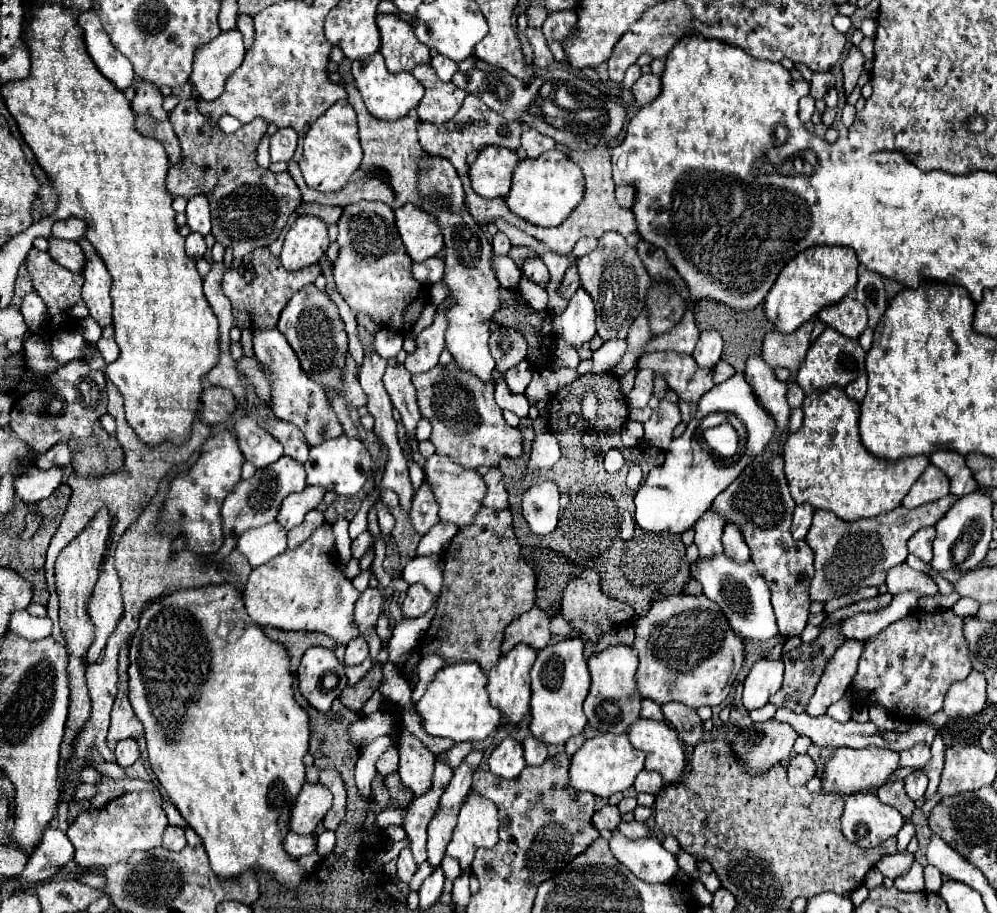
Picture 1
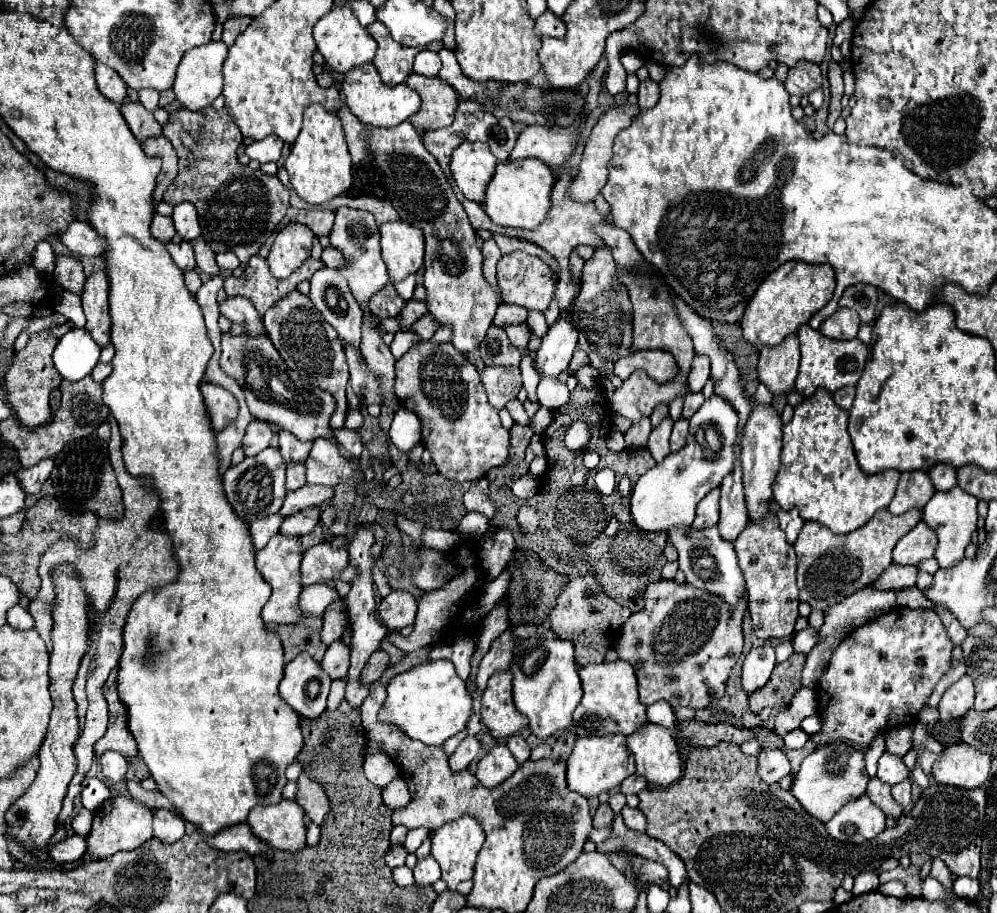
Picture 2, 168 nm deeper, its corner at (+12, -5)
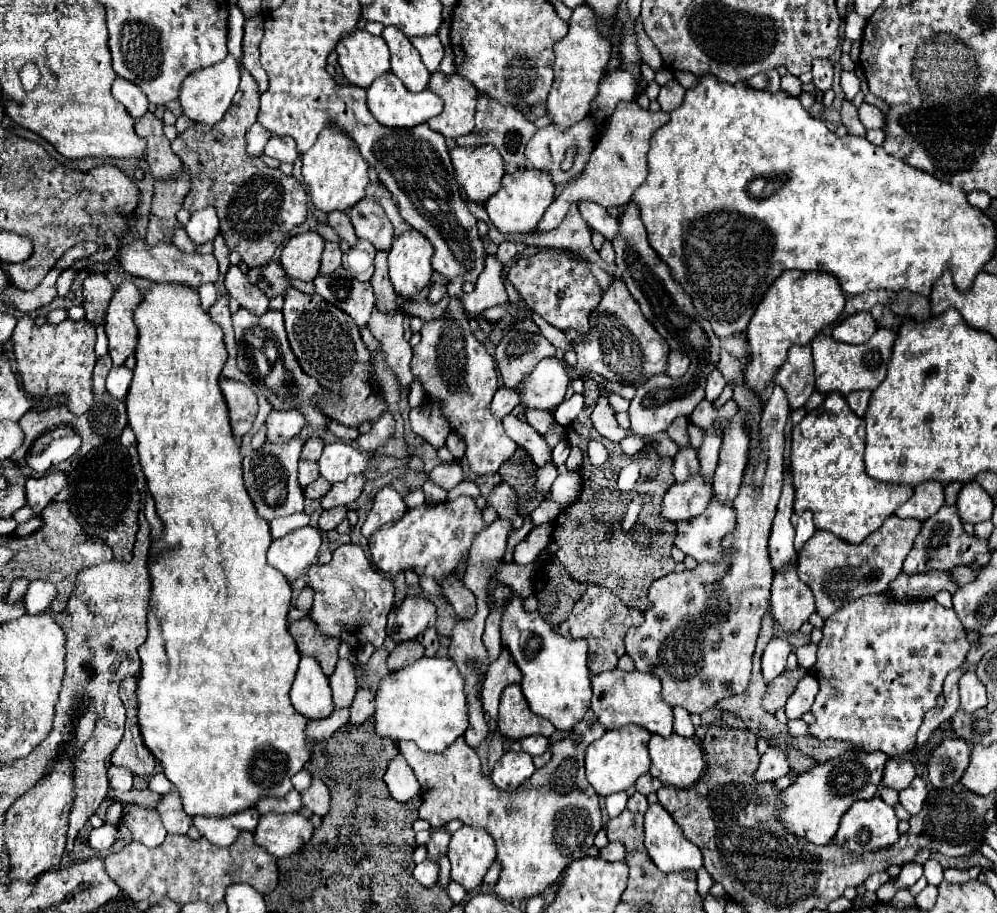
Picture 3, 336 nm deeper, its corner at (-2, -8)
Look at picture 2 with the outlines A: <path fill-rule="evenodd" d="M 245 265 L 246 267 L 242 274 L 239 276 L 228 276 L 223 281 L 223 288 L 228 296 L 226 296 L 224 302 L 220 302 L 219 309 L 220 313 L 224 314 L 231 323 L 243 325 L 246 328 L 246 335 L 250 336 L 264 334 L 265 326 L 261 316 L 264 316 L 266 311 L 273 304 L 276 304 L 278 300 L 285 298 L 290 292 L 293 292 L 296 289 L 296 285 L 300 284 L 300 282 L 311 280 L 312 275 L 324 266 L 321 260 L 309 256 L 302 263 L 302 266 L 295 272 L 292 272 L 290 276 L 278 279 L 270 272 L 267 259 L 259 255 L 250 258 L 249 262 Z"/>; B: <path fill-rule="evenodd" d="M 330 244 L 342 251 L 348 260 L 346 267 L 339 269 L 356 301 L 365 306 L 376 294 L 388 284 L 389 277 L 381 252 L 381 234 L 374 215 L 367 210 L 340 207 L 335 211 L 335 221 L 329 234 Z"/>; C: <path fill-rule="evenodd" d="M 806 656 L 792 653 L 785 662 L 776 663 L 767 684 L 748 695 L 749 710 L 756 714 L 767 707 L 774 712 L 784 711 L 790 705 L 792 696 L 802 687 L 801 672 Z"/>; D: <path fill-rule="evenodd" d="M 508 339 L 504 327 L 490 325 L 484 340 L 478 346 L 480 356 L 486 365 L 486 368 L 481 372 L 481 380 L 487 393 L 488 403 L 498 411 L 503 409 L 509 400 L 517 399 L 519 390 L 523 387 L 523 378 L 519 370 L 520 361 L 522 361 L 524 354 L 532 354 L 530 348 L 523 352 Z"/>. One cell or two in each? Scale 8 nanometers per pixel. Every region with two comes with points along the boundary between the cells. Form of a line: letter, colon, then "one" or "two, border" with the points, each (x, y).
A: two, border (228, 296), (245, 296), (260, 316)
B: one
C: one
D: two, border (486, 367), (505, 365), (515, 365), (518, 367)

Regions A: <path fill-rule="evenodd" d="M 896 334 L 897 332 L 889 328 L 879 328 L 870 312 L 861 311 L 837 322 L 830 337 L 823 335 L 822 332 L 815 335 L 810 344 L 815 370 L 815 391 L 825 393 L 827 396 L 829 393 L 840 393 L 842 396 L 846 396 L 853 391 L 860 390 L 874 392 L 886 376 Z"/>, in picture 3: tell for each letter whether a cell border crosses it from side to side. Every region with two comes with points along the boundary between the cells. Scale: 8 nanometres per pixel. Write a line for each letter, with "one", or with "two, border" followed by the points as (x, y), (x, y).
A: two, border (878, 327), (871, 337), (860, 344), (841, 342), (831, 336)

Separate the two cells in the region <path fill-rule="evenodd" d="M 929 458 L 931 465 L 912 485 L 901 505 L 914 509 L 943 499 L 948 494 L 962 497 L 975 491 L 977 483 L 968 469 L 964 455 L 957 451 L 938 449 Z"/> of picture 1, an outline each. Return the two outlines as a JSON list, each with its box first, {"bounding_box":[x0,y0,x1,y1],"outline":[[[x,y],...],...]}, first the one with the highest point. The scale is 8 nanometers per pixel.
[{"bounding_box":[929,449,976,497],"outline":[[[938,449],[929,455],[931,465],[943,471],[950,483],[950,494],[962,497],[975,491],[976,480],[965,462],[965,456],[947,449]]]},{"bounding_box":[902,465,950,509],"outline":[[[928,465],[916,483],[912,485],[902,504],[907,509],[914,509],[943,499],[950,494],[950,483],[946,474],[934,465]]]}]

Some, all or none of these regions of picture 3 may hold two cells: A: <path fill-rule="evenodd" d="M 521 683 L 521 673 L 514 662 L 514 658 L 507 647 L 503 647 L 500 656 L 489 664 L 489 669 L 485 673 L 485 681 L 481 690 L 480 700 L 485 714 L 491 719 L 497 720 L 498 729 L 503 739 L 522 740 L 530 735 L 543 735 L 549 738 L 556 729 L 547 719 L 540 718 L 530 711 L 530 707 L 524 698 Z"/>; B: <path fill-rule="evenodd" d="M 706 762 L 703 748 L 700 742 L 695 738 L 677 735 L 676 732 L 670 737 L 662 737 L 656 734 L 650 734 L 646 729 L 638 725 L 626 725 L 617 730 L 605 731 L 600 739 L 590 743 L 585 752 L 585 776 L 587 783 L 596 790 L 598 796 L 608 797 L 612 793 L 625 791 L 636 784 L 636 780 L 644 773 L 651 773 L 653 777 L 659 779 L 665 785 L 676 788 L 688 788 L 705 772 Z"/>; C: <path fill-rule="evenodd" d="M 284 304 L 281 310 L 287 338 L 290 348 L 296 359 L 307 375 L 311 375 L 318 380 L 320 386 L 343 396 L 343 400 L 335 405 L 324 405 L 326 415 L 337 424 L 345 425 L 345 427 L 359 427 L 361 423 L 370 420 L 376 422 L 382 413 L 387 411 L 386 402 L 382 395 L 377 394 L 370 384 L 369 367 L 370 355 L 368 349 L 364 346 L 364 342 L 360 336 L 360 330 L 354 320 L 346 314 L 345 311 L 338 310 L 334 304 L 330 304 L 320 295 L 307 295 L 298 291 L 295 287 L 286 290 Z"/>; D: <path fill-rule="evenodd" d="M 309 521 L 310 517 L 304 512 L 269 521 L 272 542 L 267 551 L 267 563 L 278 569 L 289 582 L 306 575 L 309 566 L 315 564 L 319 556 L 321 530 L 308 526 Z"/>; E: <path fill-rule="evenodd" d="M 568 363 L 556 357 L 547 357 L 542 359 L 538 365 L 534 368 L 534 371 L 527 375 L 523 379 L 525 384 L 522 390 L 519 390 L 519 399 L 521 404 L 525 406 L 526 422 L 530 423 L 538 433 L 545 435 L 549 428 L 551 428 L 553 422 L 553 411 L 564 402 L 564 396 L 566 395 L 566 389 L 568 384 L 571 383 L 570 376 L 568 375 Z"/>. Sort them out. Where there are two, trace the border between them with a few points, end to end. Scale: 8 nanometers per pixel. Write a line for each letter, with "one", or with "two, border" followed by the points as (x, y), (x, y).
A: two, border (518, 684), (512, 682), (502, 691), (498, 704), (497, 719)
B: two, border (651, 734), (647, 743), (650, 760), (649, 771)
C: one
D: two, border (307, 526), (301, 526), (291, 530), (284, 536), (272, 540)
E: two, border (525, 410), (544, 409), (552, 412)

